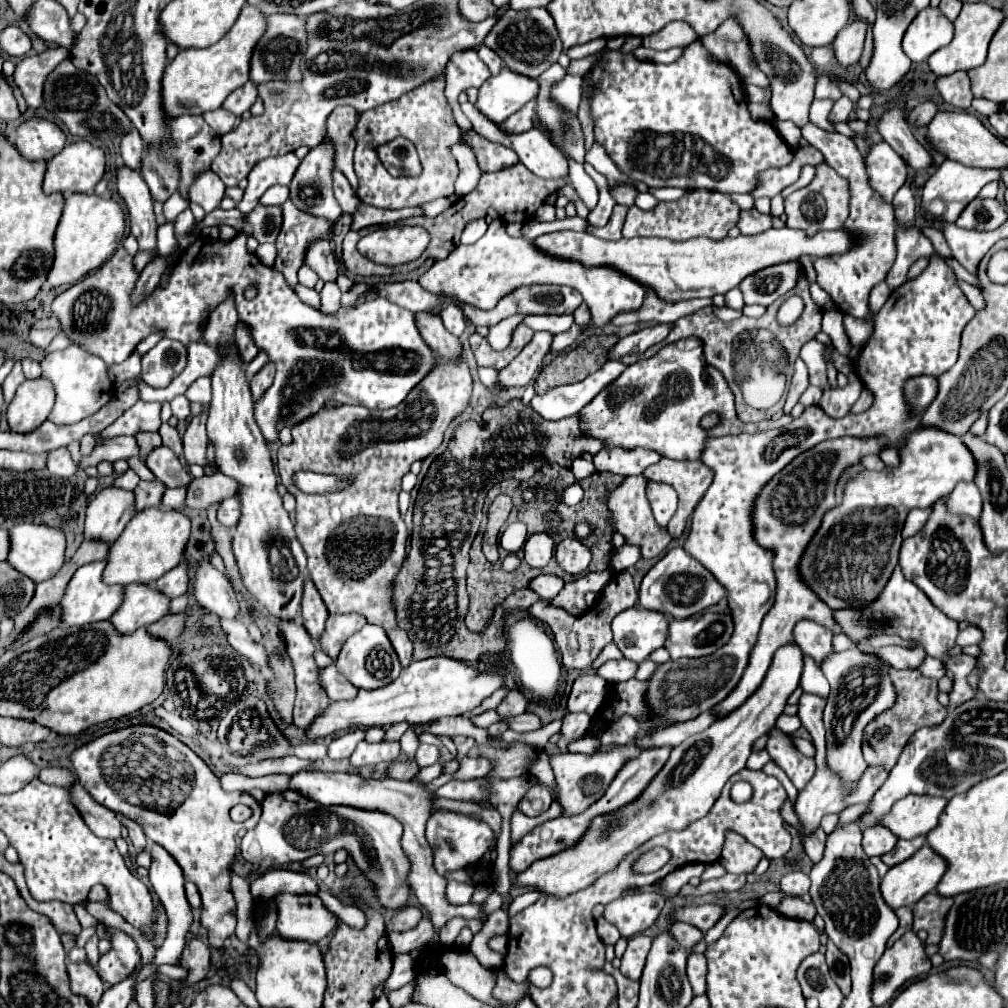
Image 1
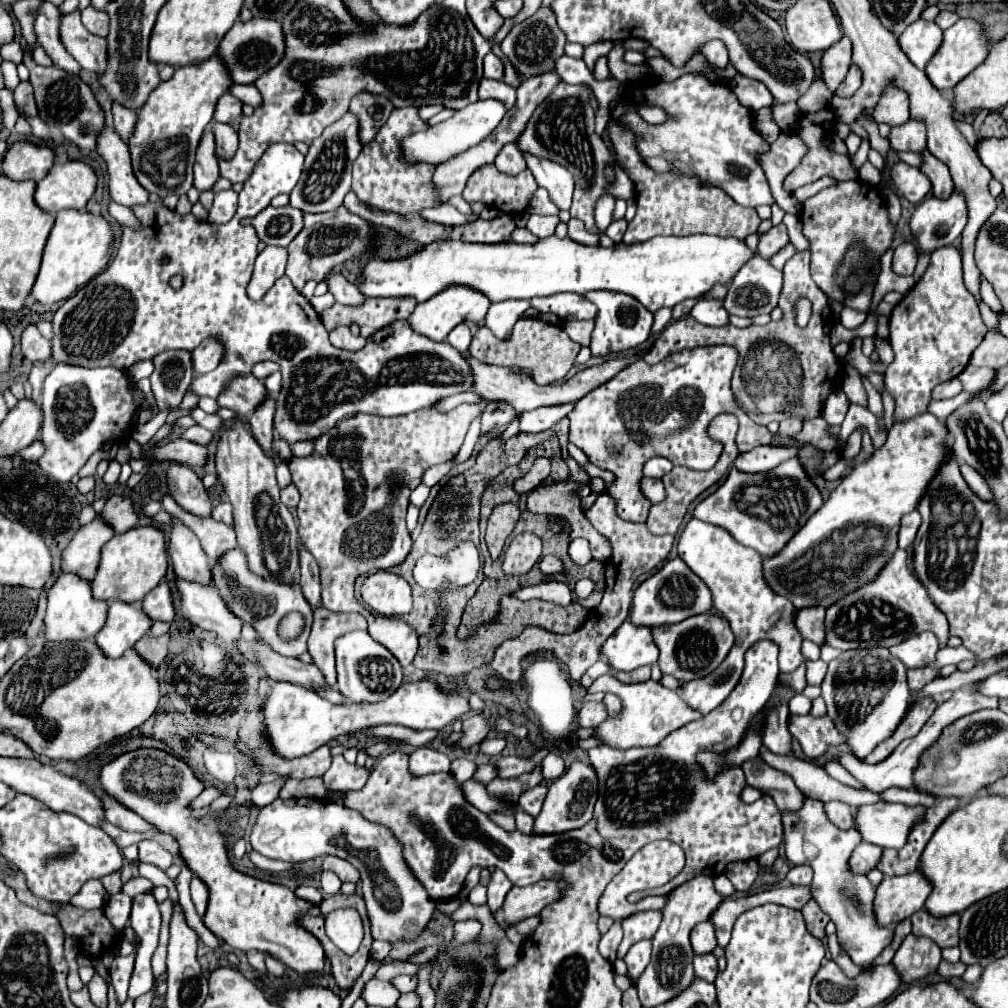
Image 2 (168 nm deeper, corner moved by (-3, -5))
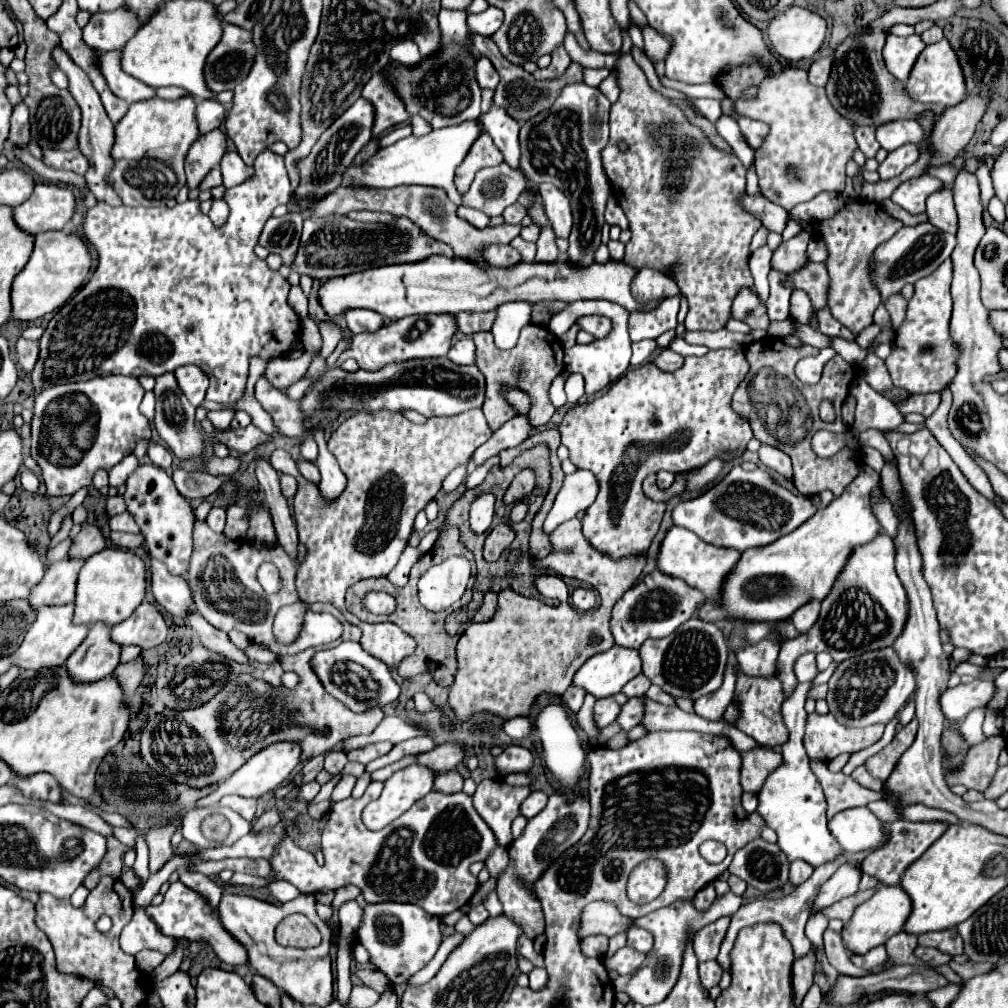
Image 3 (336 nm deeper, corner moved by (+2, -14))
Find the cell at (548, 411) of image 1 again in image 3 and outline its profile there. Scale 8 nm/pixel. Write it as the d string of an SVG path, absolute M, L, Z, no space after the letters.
M514 417L510 421L506 421L498 431L492 433L492 437L478 447L478 451L472 455L472 461L476 465L482 465L488 457L498 455L502 449L508 447L518 447L520 443L524 443L530 435L534 433L534 427L530 425L530 421L526 417Z

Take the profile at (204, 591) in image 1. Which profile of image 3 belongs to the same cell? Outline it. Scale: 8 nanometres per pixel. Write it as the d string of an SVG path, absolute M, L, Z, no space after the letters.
M140 465L126 479L126 507L134 515L140 531L146 537L146 547L154 559L160 559L172 575L188 575L192 555L192 525L194 509L178 493L172 477L156 465Z

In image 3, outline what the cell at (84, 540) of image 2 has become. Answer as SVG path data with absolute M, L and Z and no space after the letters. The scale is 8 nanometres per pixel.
M70 557L52 563L50 569L44 573L44 579L32 589L32 595L28 597L32 601L32 607L38 609L42 605L72 603L76 599L76 579L82 565L84 559Z

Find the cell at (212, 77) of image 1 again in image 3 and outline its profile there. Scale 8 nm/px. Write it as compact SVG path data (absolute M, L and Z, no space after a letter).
M184 95L176 101L152 97L140 103L132 103L124 119L116 125L116 139L112 157L116 161L112 171L112 185L122 197L124 205L160 207L168 199L176 199L186 185L184 161L188 147L198 139L196 101L192 95Z

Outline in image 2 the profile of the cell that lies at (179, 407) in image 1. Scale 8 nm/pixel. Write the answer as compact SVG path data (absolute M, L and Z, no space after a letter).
M195 408L191 416L195 418L195 422L197 422L199 426L203 426L203 428L207 428L207 430L211 430L211 432L219 432L219 430L223 428L223 420L221 420L217 414L201 412L201 408Z

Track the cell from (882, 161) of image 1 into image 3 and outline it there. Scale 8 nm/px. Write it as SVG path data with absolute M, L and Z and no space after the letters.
M928 175L914 177L896 187L896 191L892 193L892 201L910 213L922 213L922 211L926 211L926 197L930 193L938 191L940 185L944 185L944 183L940 183L938 179L928 177Z

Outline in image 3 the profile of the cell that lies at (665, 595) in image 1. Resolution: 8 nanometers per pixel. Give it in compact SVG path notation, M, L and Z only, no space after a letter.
M654 571L646 575L638 585L628 589L620 597L620 603L616 603L612 611L614 641L616 645L638 649L646 639L660 639L664 635L670 635L672 631L676 631L676 627L698 615L696 611L700 611L704 599L706 597L700 591L686 585L682 579Z

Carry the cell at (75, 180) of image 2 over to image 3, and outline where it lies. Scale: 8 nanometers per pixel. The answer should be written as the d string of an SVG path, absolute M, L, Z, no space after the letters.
M38 183L30 199L14 209L16 225L32 235L42 231L60 231L68 227L76 207L76 197L70 187L54 183Z

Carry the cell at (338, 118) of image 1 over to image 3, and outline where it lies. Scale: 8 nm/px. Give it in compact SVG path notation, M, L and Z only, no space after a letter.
M374 75L364 85L362 99L368 99L374 107L372 137L380 137L390 127L408 121L408 113L404 111L404 105L400 103L400 99L396 99L396 93L386 83L384 75Z

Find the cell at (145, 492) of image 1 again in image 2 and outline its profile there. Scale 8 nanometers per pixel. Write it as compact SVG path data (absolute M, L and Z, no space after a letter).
M111 496L105 502L99 516L105 524L109 524L113 528L115 534L123 534L123 532L131 530L139 518L133 502L129 498L121 498L121 496Z

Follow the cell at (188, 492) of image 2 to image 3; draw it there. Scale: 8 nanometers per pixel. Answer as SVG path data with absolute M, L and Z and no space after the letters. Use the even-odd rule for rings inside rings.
M194 519L194 553L190 559L188 581L192 583L196 609L216 629L220 629L224 633L240 631L252 643L264 645L278 657L296 655L308 647L320 647L320 645L328 645L328 643L336 641L342 635L342 623L330 613L312 613L312 611L306 611L304 627L302 627L296 643L278 645L274 641L274 635L272 635L274 615L278 613L280 607L300 601L294 579L296 579L296 567L292 567L292 563L290 563L288 555L284 555L282 547L272 547L272 551L256 551L256 547L250 547L248 541L228 541L222 533L214 533L206 525L206 521ZM264 559L272 561L282 573L280 591L276 595L266 595L266 591L262 589L262 585L256 579L256 569Z

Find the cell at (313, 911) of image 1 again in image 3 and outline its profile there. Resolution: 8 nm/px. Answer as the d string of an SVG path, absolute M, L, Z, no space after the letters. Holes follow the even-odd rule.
M224 893L218 905L218 917L222 927L248 951L248 963L254 971L270 979L278 989L286 991L294 1001L300 1001L302 1005L318 1005L326 1007L332 1001L332 967L330 965L302 965L308 961L324 959L330 955L330 933L326 931L322 945L314 949L294 949L294 947L282 947L274 939L274 929L286 917L286 913L304 913L308 919L312 919L316 925L322 923L322 919L316 915L316 897L314 895L300 895L298 899L290 903L268 903L260 901L248 895L232 895ZM300 963L300 965L290 965Z

